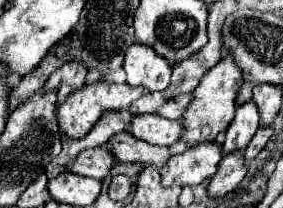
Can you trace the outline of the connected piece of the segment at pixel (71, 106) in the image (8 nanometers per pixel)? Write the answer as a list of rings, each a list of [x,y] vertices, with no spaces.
[[[99,80],[93,84],[85,84],[81,90],[73,92],[59,108],[57,108],[57,124],[69,138],[83,138],[91,132],[91,128],[99,122],[99,118],[105,112],[119,112],[127,108],[131,102],[139,100],[143,96],[143,86],[131,88],[129,84],[115,84],[107,80]]]

